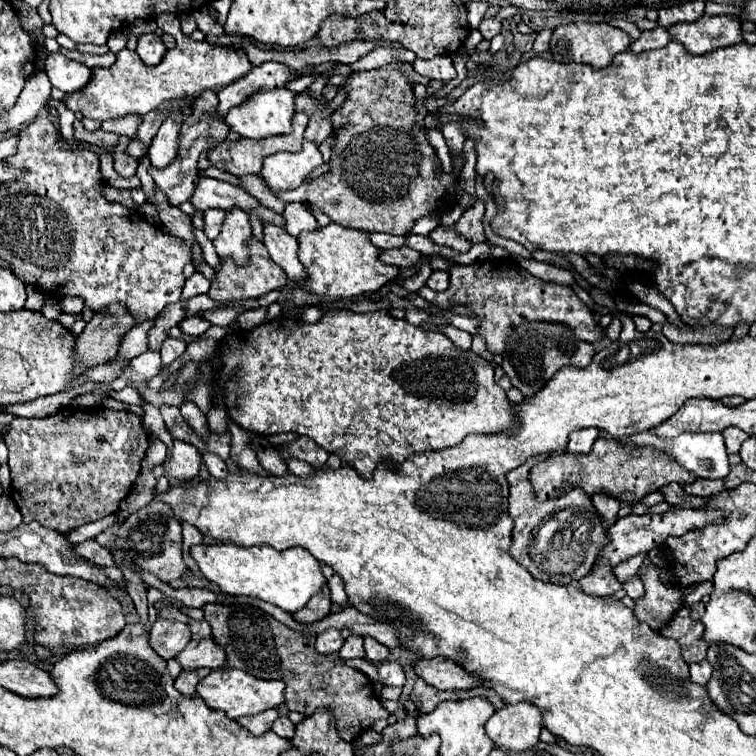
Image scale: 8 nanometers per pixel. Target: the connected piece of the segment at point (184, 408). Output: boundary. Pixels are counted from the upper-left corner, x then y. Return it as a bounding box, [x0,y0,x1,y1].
[181,401,209,437]

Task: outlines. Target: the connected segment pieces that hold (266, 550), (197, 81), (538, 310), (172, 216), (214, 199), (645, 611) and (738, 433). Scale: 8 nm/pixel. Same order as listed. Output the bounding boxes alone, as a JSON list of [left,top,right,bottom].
[[189,543,325,613],[63,13,253,123],[419,257,605,355],[155,189,205,269],[191,177,285,229],[635,559,713,631],[723,427,749,455]]

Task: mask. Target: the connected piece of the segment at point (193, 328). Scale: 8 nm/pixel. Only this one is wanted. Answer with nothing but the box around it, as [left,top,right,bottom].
[179,317,211,337]

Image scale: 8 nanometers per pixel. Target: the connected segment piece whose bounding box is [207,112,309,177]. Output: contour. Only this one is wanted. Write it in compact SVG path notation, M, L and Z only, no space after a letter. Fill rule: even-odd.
M304 112L295 113L292 119L293 131L287 135L279 137L267 137L263 141L247 141L247 139L237 139L233 141L223 141L215 149L207 153L209 161L231 175L249 175L249 173L259 173L263 167L263 159L273 153L281 151L301 151L301 143L304 141L305 127L307 127L309 117Z

